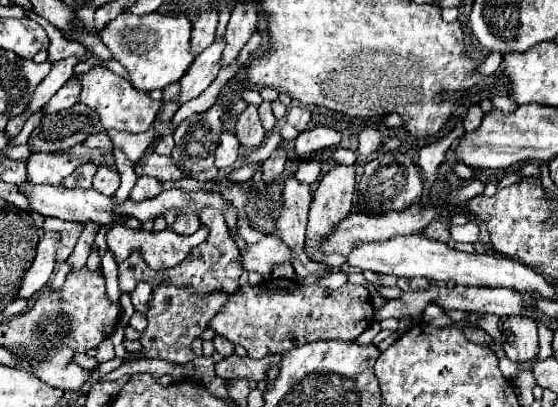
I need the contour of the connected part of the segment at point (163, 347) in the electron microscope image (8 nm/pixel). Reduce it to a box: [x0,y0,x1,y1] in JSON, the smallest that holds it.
[125,281,229,365]

